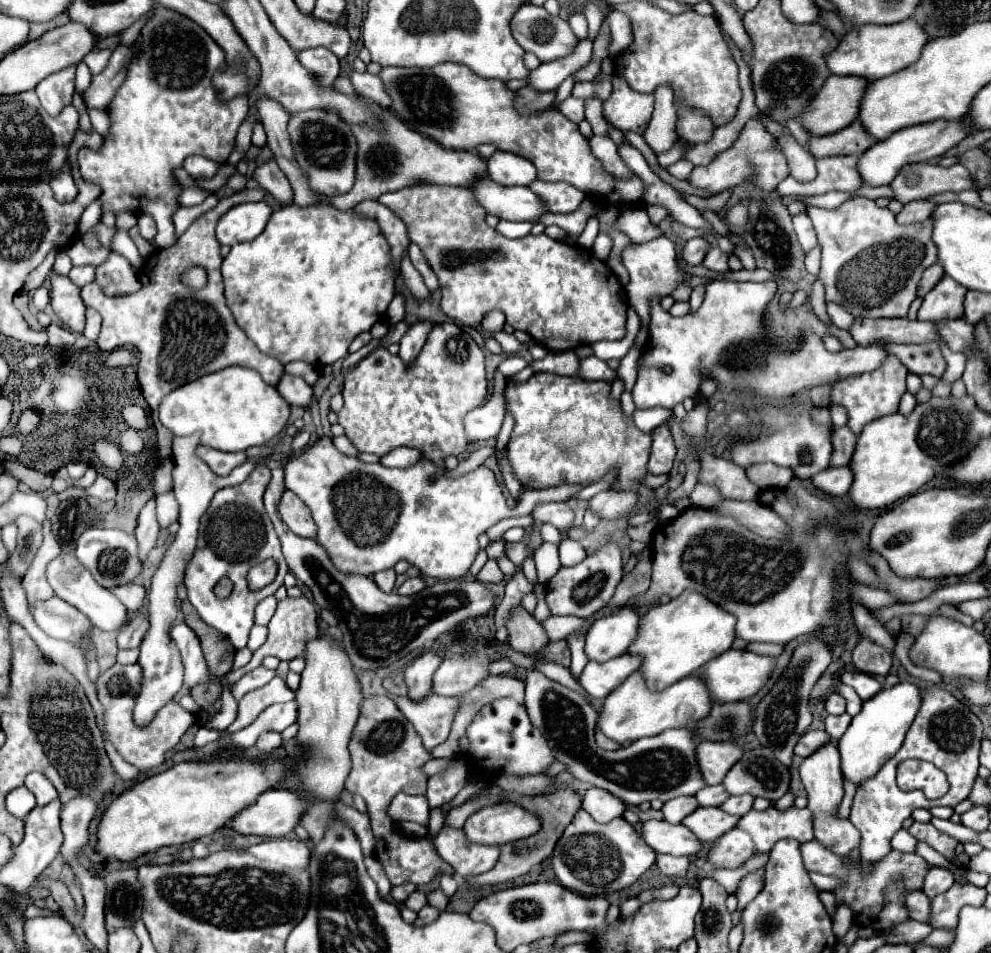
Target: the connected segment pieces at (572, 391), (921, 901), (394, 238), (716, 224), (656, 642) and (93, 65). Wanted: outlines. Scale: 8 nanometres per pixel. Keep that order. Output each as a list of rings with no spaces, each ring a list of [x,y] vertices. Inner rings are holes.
[[[538,372],[524,384],[508,384],[506,386],[508,396],[508,410],[512,412],[516,424],[508,442],[508,458],[514,468],[514,474],[518,480],[526,486],[534,488],[550,488],[560,484],[578,484],[578,482],[598,482],[602,476],[606,476],[610,470],[616,470],[616,480],[612,482],[612,490],[630,490],[638,494],[638,502],[642,506],[650,504],[654,498],[654,490],[644,486],[640,480],[648,474],[646,464],[650,456],[652,446],[652,434],[654,432],[640,432],[632,418],[628,418],[620,402],[610,396],[610,384],[605,381],[585,381],[577,376],[559,376],[551,373]],[[566,452],[572,454],[572,458],[566,458]]]
[[[908,892],[904,896],[904,906],[908,910],[908,916],[912,920],[918,920],[918,922],[926,922],[930,918],[930,900],[922,894],[922,892]]]
[[[370,200],[360,202],[360,204],[356,206],[356,212],[374,218],[374,220],[380,224],[380,228],[382,228],[382,232],[384,232],[390,248],[392,248],[394,262],[400,264],[402,254],[406,252],[406,248],[408,248],[408,244],[410,244],[410,240],[408,240],[408,236],[406,236],[404,222],[402,222],[392,210],[384,208],[384,206],[382,206],[380,202],[376,202],[376,200],[372,200],[372,202],[370,202]]]
[[[699,210],[702,216],[710,222],[710,224],[715,228],[715,231],[720,236],[727,237],[729,235],[729,230],[727,225],[724,223],[723,219],[721,219],[716,213],[712,211]]]
[[[684,590],[678,598],[652,606],[642,616],[638,638],[632,642],[628,652],[642,656],[640,672],[644,674],[648,688],[656,692],[690,676],[708,660],[730,650],[736,638],[734,626],[736,618],[730,612],[724,612],[722,606],[692,590]]]
[[[92,50],[83,61],[86,63],[86,66],[90,68],[90,72],[92,76],[96,76],[96,74],[100,74],[104,68],[106,68],[109,58],[110,58],[110,50]]]

